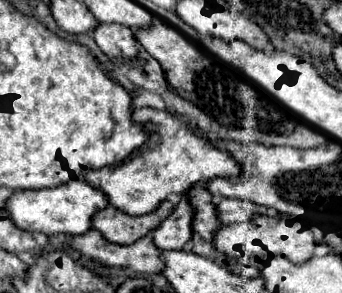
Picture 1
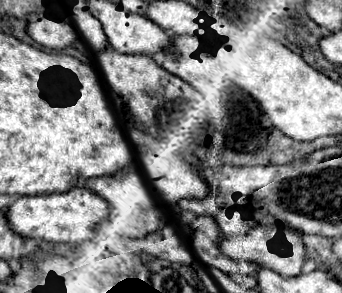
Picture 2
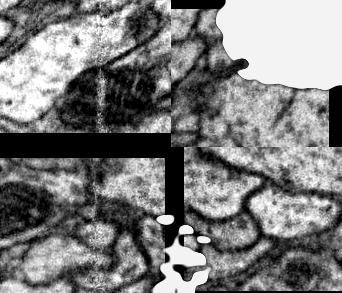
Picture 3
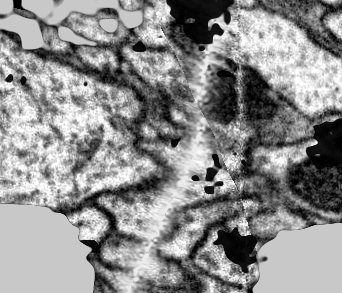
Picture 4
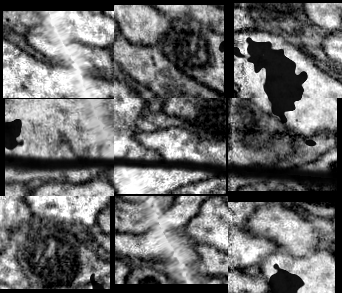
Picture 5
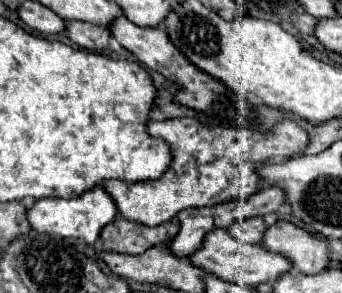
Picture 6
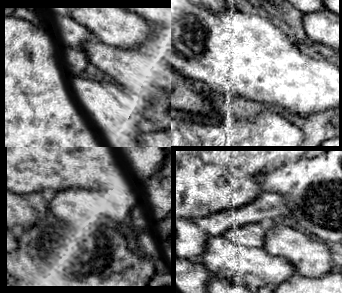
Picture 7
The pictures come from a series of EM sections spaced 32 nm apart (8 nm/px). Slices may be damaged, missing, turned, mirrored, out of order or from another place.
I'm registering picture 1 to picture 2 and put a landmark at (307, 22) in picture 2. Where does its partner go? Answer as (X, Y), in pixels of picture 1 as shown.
(317, 26)

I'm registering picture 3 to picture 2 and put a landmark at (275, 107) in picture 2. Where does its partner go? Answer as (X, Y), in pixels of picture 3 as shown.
(50, 89)

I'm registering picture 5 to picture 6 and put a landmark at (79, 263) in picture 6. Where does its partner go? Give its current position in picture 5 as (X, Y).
(78, 249)

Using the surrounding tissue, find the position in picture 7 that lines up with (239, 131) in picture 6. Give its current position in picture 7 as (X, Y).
(223, 132)

